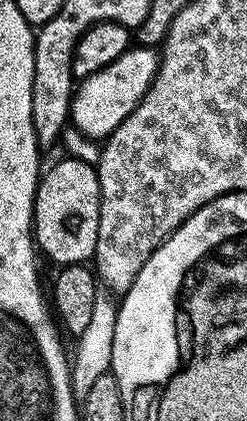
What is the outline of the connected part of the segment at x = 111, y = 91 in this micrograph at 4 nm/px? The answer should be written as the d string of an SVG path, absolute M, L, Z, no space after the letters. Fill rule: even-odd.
M133 47L118 63L110 63L106 71L98 75L83 78L79 82L72 99L71 124L81 133L97 143L103 143L112 136L112 132L140 106L142 99L150 91L156 73L160 70L161 54L155 49Z

